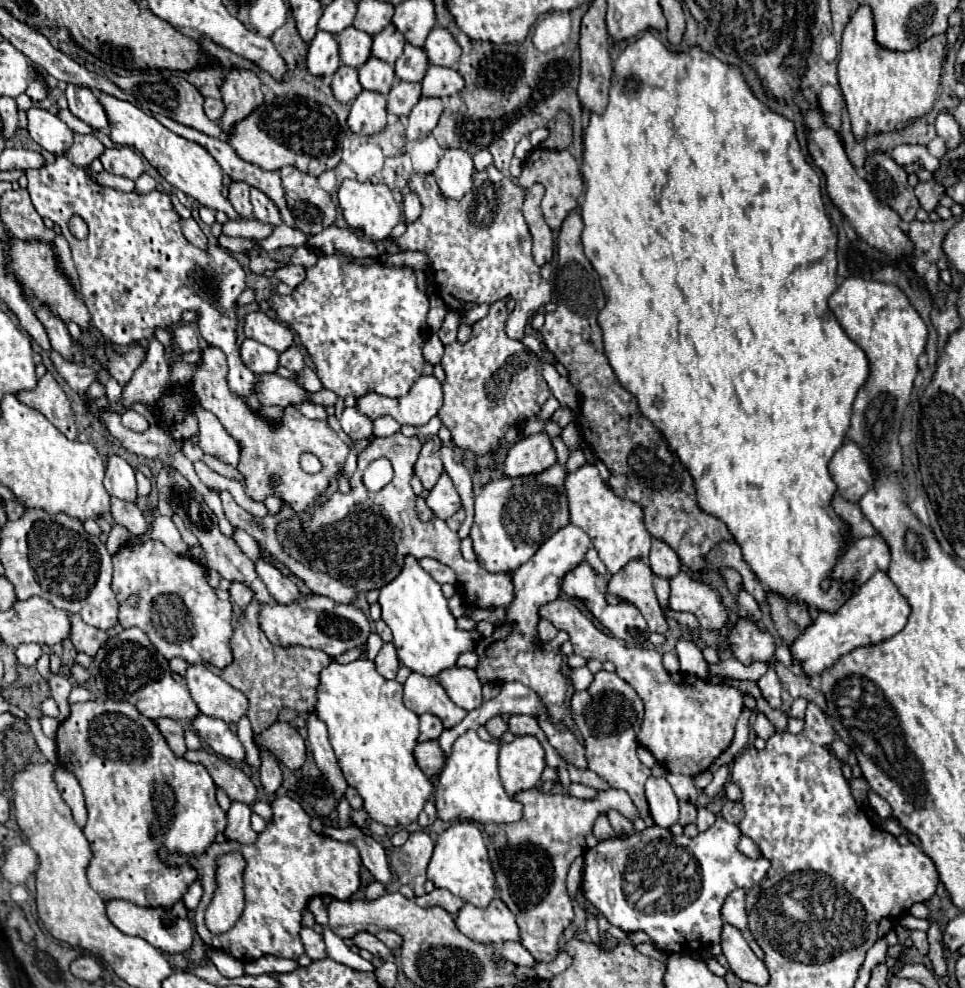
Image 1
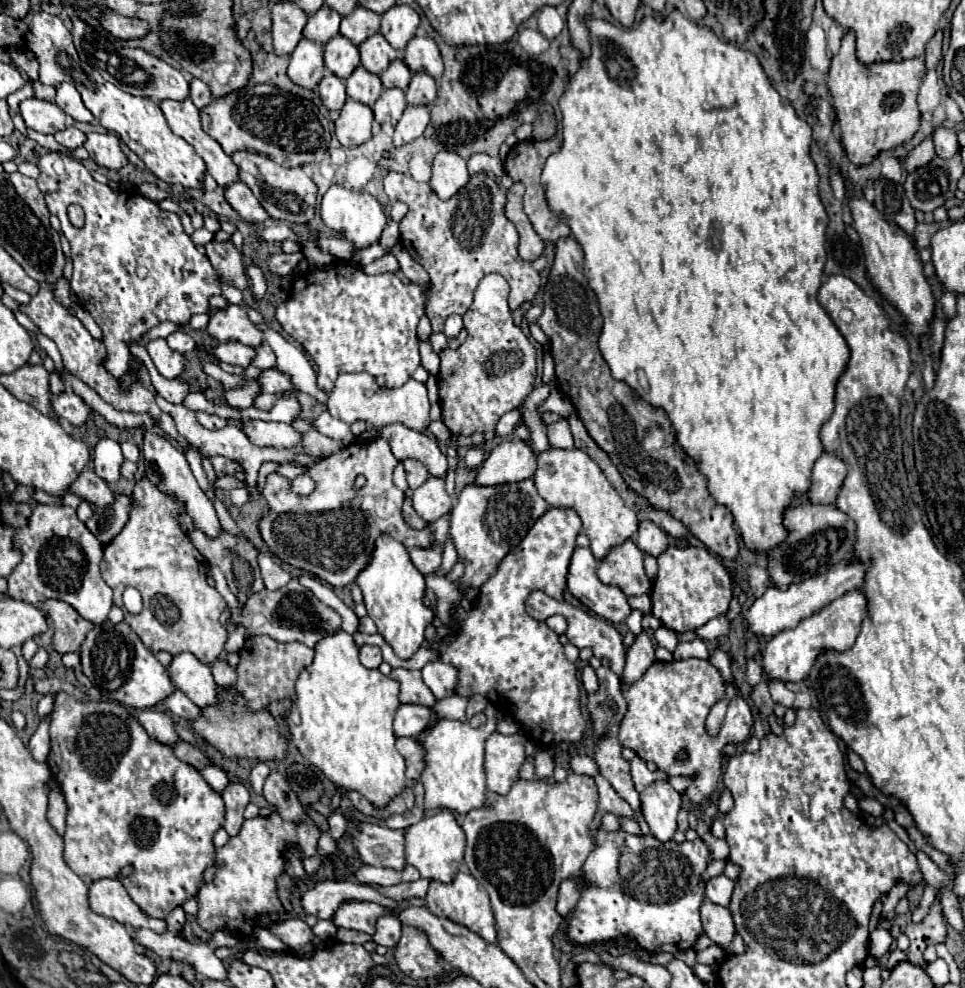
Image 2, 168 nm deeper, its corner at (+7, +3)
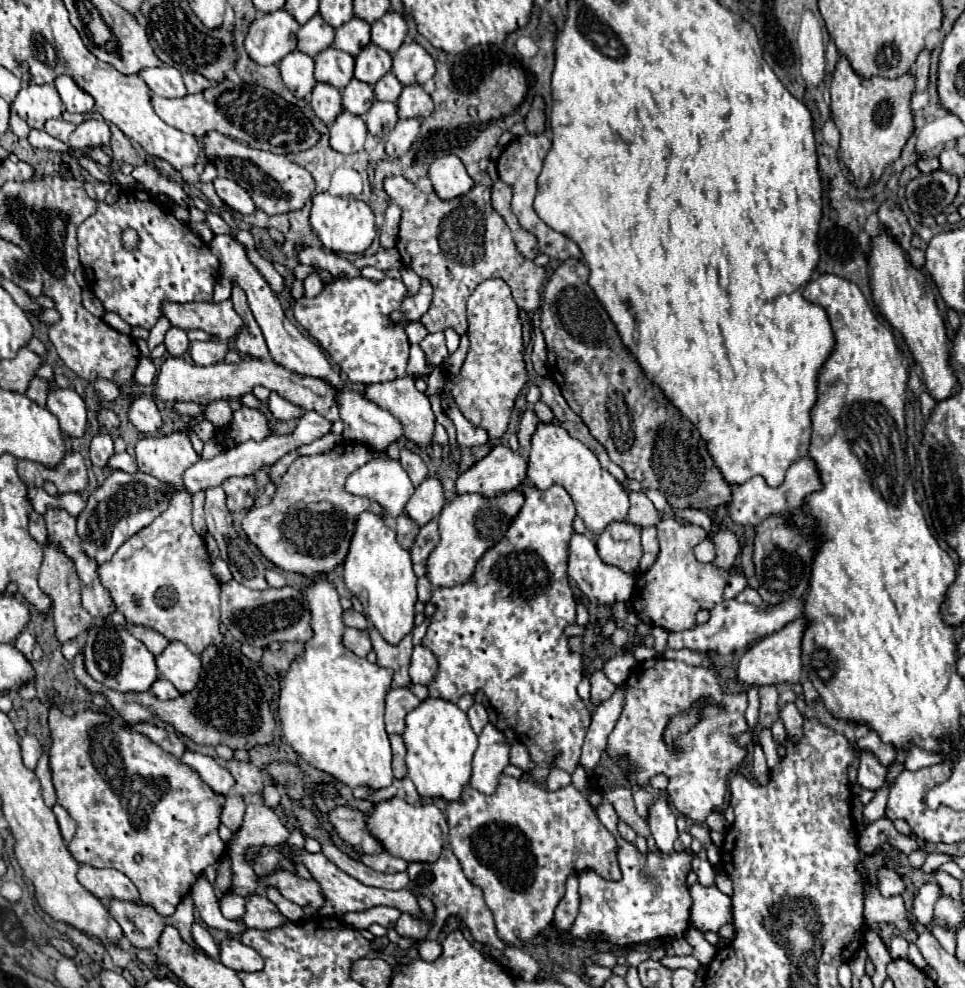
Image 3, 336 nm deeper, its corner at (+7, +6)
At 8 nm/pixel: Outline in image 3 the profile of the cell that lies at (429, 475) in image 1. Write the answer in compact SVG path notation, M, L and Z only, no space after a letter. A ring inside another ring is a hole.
M402 448L400 450L400 464L404 466L404 470L410 476L410 480L412 480L414 486L418 486L426 478L426 474L428 474L428 468L422 462L422 458L418 454L410 452L408 448Z

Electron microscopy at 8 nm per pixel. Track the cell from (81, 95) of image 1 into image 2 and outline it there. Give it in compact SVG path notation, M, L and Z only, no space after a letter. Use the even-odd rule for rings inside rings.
M62 83L56 91L56 105L70 115L74 121L94 121L94 115L86 109L84 101L80 99L80 93L76 91L76 87L72 87L70 83Z

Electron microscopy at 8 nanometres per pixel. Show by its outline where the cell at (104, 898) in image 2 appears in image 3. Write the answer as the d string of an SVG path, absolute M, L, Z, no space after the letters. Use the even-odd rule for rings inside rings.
M80 864L78 880L86 890L90 890L104 902L110 898L132 900L132 902L140 900L132 880L114 868L94 868L90 864Z

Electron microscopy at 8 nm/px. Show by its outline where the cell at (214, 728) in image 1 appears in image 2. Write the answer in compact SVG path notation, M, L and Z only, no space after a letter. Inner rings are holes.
M176 689L164 703L166 703L166 707L168 707L174 715L186 719L188 723L196 721L196 719L200 717L200 713L202 713L202 709L196 707L196 705L194 705L182 691L178 691L178 689Z

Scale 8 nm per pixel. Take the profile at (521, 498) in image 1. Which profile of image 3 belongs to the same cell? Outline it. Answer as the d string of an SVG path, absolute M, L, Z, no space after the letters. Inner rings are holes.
M514 492L500 494L496 498L482 498L478 494L462 494L456 496L450 504L446 504L438 518L438 530L440 530L440 542L430 552L426 560L426 576L430 578L434 588L442 586L458 586L470 580L472 570L480 556L502 540L504 532L508 530L510 522L518 514L518 510L524 504L524 496Z

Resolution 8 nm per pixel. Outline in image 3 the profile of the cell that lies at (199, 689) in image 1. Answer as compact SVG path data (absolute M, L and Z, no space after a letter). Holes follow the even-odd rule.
M170 642L156 658L162 678L170 680L178 692L190 692L200 678L200 658L188 650L186 644Z

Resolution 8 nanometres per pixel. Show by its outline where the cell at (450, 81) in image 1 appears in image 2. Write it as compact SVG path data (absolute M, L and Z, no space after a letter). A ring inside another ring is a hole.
M414 73L410 87L406 89L406 101L410 105L426 105L438 95L438 81L428 73Z

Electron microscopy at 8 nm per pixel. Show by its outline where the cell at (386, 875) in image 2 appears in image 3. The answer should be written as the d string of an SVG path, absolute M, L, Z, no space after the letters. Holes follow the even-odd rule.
M386 850L378 852L378 854L364 854L360 858L366 866L370 866L372 870L378 870L378 872L388 872L388 874L394 874L394 872L404 872L408 862L406 860L400 860L392 854L388 854Z

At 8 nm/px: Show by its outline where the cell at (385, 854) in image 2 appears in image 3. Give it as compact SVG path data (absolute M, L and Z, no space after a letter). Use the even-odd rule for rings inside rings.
M336 806L328 812L330 824L336 828L344 842L350 842L360 854L378 854L380 842L366 830L366 818L352 806Z

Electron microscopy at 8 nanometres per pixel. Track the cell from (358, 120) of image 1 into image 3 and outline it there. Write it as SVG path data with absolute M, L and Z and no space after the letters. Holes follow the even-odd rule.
M342 112L330 128L330 146L340 154L356 154L364 148L368 136L362 116Z

